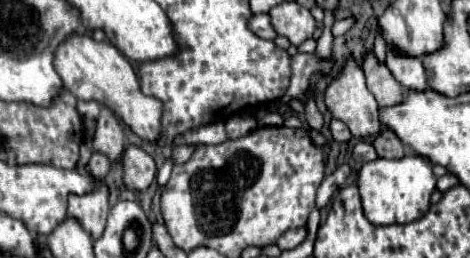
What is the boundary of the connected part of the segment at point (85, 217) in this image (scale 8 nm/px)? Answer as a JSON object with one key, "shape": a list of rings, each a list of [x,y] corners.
{"shape":[[[94,179],[92,191],[84,195],[70,195],[68,197],[68,215],[78,219],[82,227],[92,235],[92,239],[100,237],[106,225],[106,217],[110,211],[108,205],[108,185],[100,179]]]}

